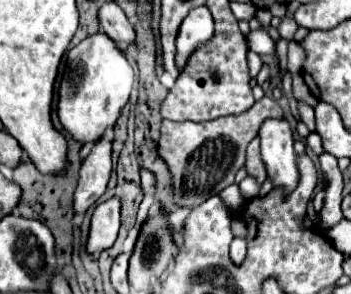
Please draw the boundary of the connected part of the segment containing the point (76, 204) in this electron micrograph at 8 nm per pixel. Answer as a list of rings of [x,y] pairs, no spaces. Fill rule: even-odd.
[[[101,139],[81,165],[81,177],[73,193],[73,213],[85,213],[103,193],[111,175],[111,141]]]

